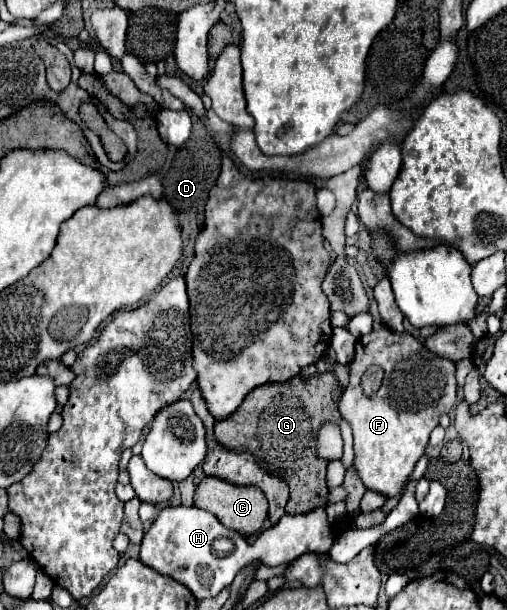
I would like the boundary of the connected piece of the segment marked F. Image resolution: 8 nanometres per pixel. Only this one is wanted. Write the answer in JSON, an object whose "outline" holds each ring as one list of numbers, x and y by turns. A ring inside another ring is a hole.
{"outline":[[376,323,370,335,356,341,356,353,348,369,350,383,338,409,354,433,354,467,368,491,394,499,424,455,428,437,438,427,440,417,456,407,456,365,428,351,412,333,396,333,388,325],[370,365,384,369,382,387,374,397,366,397,360,389,360,377]]}

